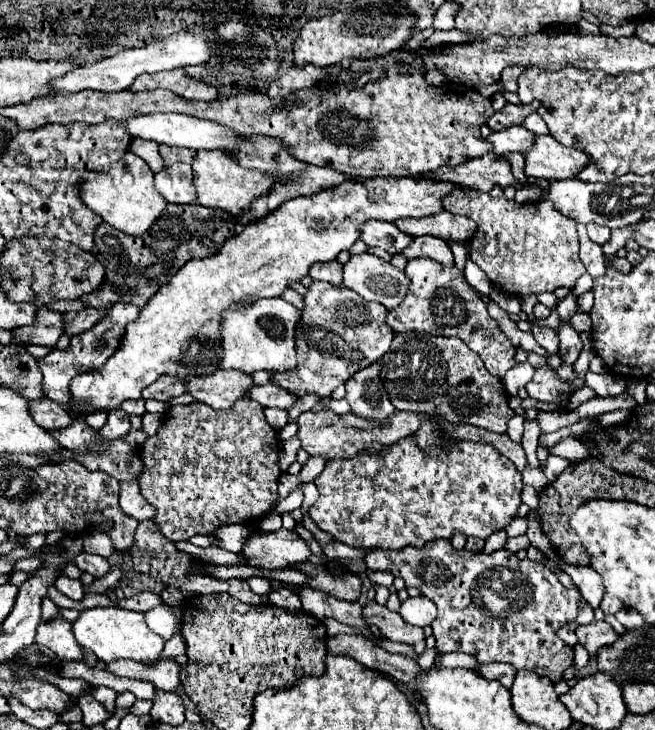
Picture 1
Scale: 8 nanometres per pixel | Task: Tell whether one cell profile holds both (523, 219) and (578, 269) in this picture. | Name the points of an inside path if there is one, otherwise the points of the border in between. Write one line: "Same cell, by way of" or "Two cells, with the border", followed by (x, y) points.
Same cell, by way of (525, 225)

